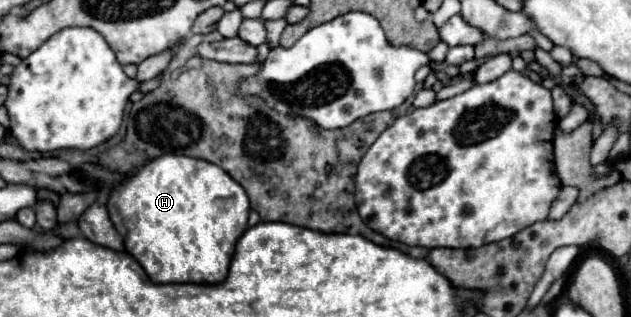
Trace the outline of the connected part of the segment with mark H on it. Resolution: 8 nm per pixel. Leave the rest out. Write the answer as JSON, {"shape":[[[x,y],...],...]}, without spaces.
{"shape":[[[162,155],[142,165],[134,175],[124,177],[108,197],[110,217],[126,241],[126,251],[136,257],[154,283],[210,283],[226,279],[230,259],[240,235],[248,229],[248,195],[222,167],[186,157]]]}

